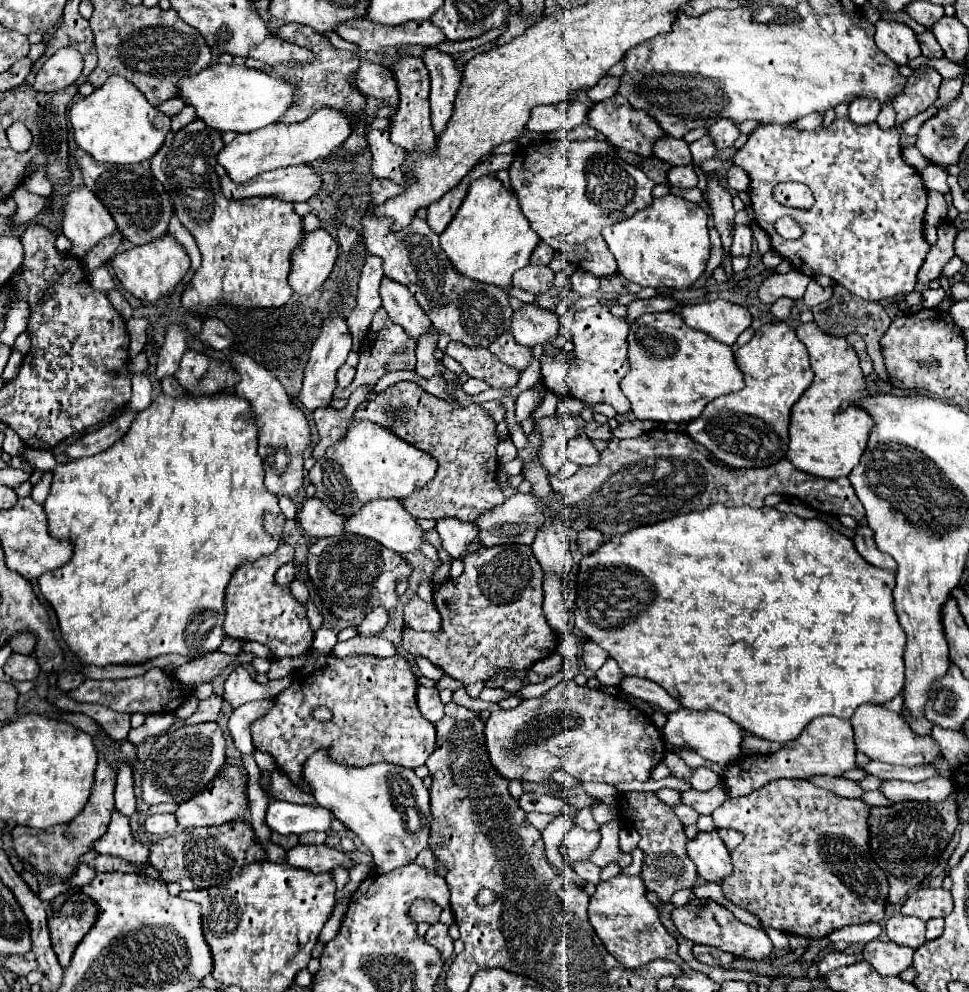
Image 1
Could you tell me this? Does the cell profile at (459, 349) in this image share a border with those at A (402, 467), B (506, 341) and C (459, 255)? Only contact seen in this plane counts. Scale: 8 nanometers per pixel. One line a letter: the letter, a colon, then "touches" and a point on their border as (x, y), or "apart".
A: apart
B: touches (502, 361)
C: apart

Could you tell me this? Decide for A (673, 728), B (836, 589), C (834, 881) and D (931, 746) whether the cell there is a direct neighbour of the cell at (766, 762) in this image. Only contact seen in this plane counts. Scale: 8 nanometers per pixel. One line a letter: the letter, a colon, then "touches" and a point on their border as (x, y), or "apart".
A: touches (735, 760)
B: touches (814, 719)
C: touches (766, 785)
D: touches (853, 735)

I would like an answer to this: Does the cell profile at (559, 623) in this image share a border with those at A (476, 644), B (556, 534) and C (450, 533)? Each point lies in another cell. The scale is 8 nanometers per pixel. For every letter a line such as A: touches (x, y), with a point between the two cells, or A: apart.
A: touches (543, 609)
B: touches (553, 571)
C: apart

